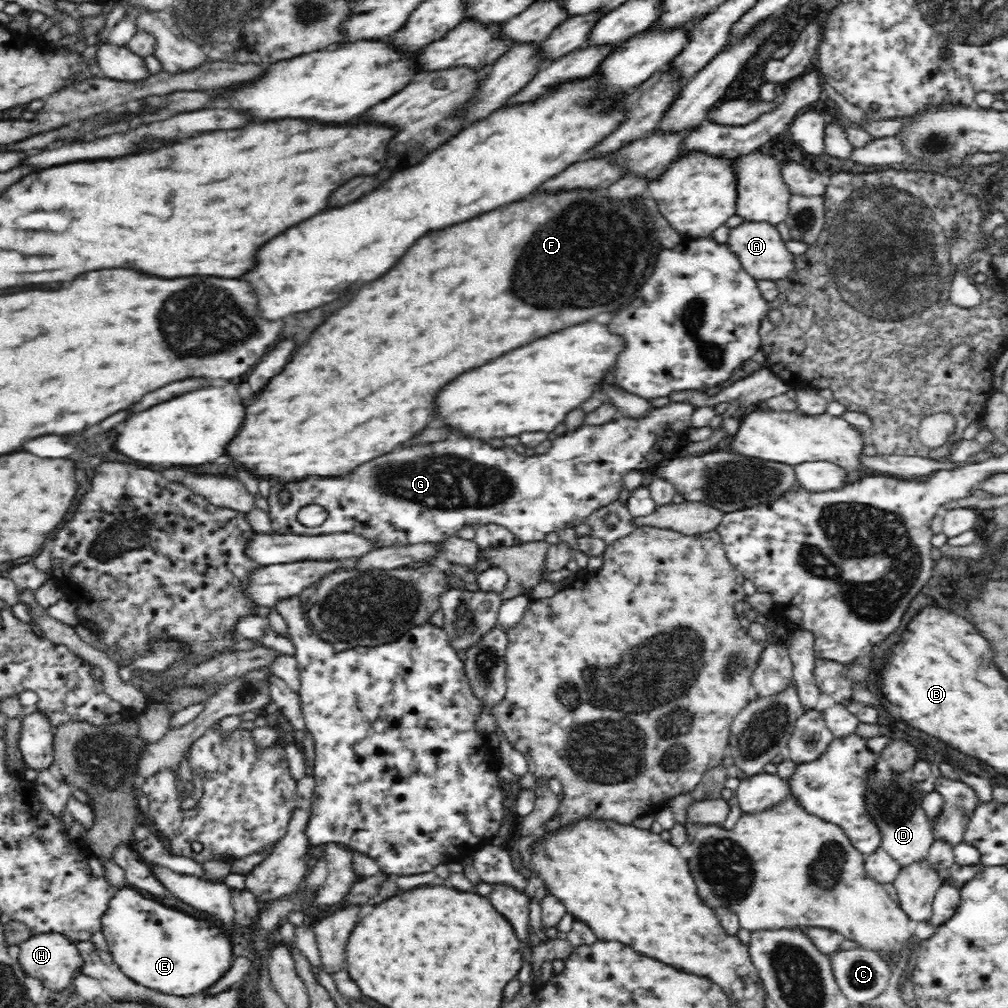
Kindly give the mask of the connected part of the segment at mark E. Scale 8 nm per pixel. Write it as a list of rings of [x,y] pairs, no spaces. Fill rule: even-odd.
[[[129,885],[118,889],[116,894],[112,895],[112,898],[109,898],[108,906],[101,914],[101,931],[104,933],[105,939],[107,940],[107,950],[121,972],[137,983],[147,986],[149,989],[158,990],[164,994],[186,996],[205,992],[228,972],[234,958],[230,938],[213,919],[208,918],[208,922],[204,922],[204,920],[196,920],[196,918],[192,918],[192,916],[186,916],[186,914],[182,914],[182,912],[176,912],[176,910],[172,910],[172,908],[166,908],[166,906],[162,906],[162,900],[145,898],[140,894],[139,890],[135,890],[134,887]]]

